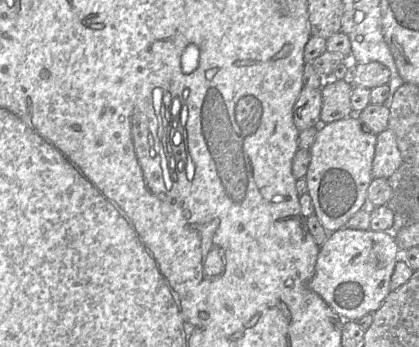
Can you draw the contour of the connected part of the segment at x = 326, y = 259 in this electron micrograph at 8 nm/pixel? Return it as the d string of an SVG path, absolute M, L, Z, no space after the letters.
M343 227L329 233L320 246L309 288L341 318L357 321L366 314L373 314L390 293L390 279L400 257L400 249L392 232Z

